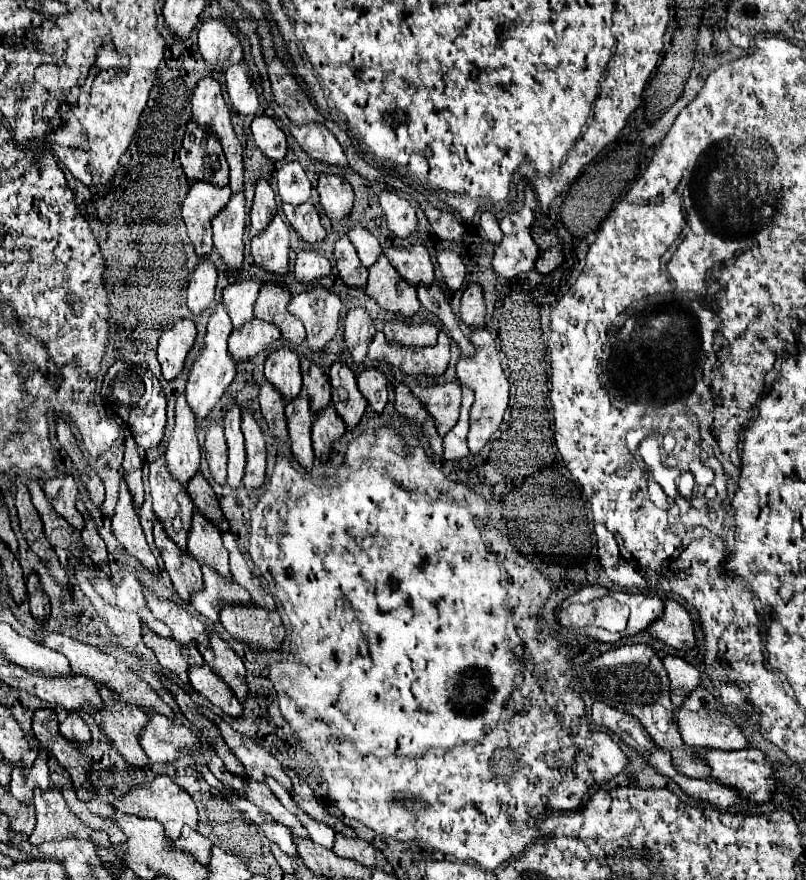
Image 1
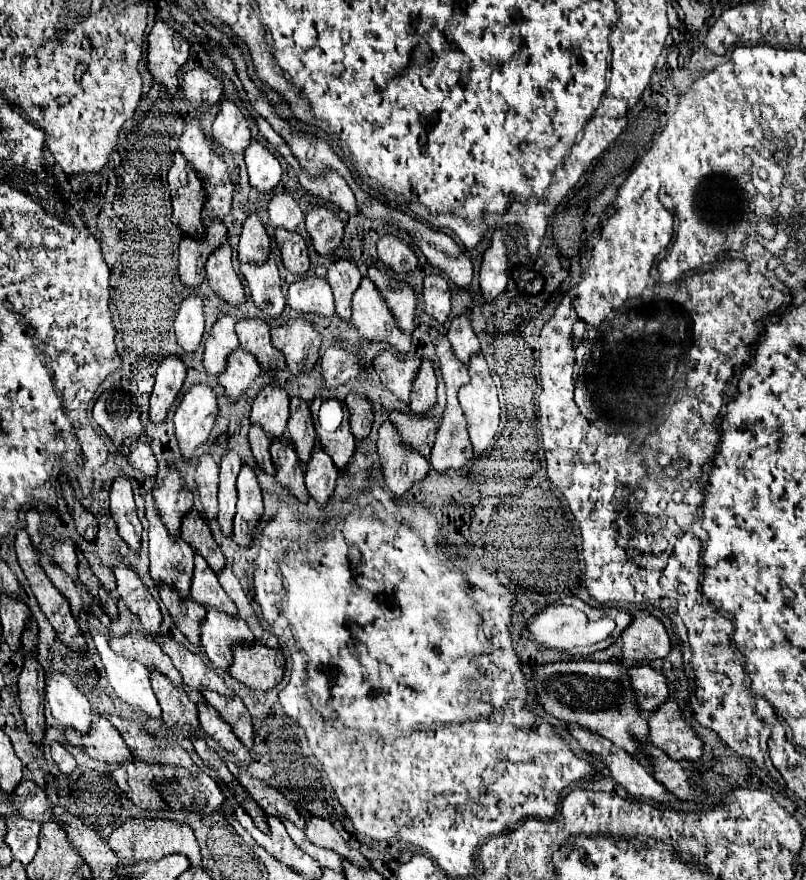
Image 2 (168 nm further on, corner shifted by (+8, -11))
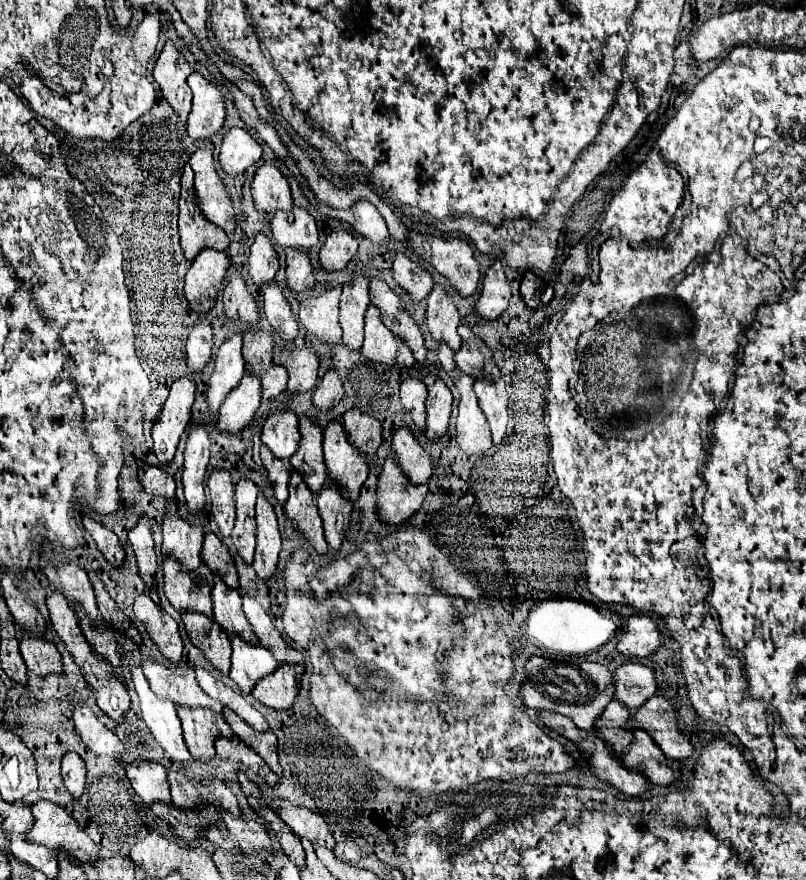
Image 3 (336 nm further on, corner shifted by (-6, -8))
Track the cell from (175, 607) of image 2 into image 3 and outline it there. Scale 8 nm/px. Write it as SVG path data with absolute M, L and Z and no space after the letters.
M183 613L181 619L189 641L201 649L201 653L217 671L227 675L231 669L231 645L221 627L213 619L207 619L199 613Z

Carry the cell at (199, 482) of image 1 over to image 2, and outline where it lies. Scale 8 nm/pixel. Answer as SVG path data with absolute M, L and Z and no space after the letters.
M197 510L189 512L183 518L181 538L207 560L207 564L211 566L213 572L219 572L225 566L225 558L221 554L221 548L213 540L207 522L201 518L201 514Z

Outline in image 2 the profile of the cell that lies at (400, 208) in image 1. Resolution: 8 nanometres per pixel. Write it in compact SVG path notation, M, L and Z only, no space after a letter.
M385 234L379 238L379 260L401 276L413 272L417 266L417 256L413 248L393 234Z

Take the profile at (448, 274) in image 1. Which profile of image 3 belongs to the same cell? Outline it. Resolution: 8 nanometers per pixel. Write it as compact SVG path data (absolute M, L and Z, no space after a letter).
M435 285L431 295L427 297L425 323L435 341L447 343L453 351L459 351L459 347L461 347L461 337L457 335L459 313L457 313L451 297L439 285Z

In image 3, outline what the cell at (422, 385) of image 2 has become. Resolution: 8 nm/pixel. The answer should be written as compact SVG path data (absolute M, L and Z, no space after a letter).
M425 375L423 383L427 385L427 431L425 437L429 441L437 441L447 433L447 425L449 425L449 415L451 415L451 403L453 403L453 395L449 391L449 387L445 385L443 379L435 377L435 375Z

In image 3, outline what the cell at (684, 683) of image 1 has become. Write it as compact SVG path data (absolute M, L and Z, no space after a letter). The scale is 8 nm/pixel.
M625 663L613 675L615 675L615 699L629 709L641 707L657 691L655 675L645 665Z

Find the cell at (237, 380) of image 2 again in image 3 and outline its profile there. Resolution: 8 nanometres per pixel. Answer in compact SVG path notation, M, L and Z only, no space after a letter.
M245 373L239 387L235 387L221 405L217 421L219 431L239 435L253 423L259 405L261 405L261 383L255 375Z

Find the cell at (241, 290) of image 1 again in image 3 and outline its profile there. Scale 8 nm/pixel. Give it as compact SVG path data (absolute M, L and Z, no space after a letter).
M233 333L217 351L215 371L207 389L207 405L211 423L217 423L219 407L223 399L239 385L239 379L245 375L245 359L241 355L241 333Z

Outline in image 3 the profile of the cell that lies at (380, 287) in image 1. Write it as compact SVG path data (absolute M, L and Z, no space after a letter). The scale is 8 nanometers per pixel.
M371 305L365 315L365 341L361 355L367 361L381 363L385 367L415 367L415 359L407 343L393 335L379 319L379 311Z

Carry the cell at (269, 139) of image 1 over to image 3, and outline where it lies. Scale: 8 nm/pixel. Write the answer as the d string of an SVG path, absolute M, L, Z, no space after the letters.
M263 163L257 169L251 181L251 195L253 195L253 205L259 213L285 211L287 215L291 215L293 211L287 179L271 163Z

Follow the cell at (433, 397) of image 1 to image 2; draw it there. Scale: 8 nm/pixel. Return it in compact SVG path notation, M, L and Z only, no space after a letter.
M393 410L389 414L389 420L397 426L405 444L419 450L425 458L429 458L441 418L431 418L427 414L405 414L405 412Z

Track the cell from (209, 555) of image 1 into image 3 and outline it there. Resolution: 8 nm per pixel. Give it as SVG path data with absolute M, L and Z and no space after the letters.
M215 575L215 587L213 587L213 619L227 631L227 635L239 635L241 639L247 639L247 643L259 643L247 617L241 609L241 595L237 589L225 587L225 583Z

